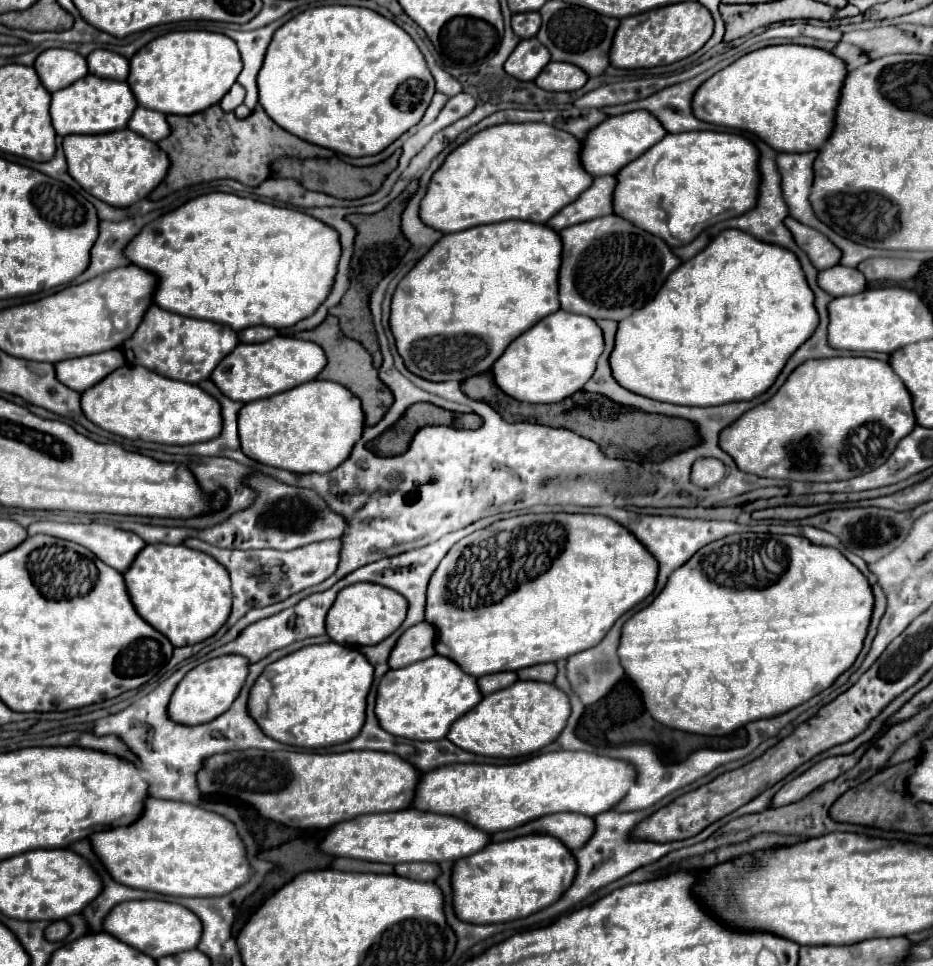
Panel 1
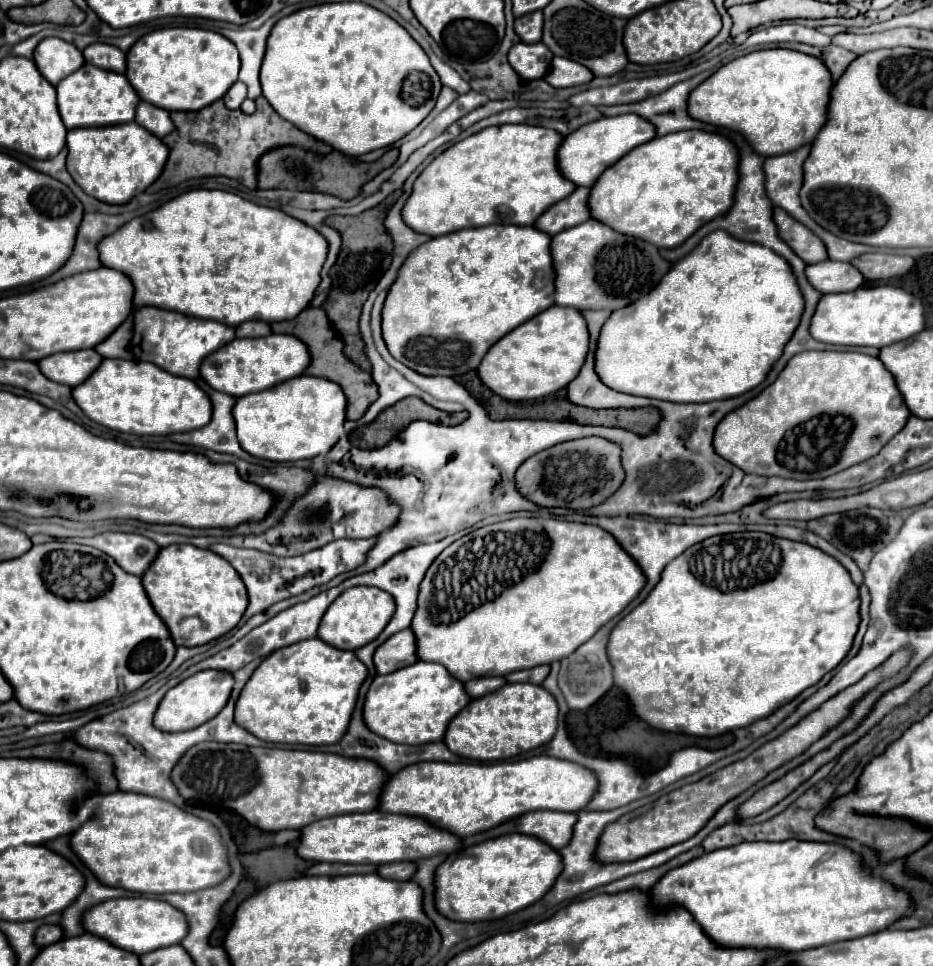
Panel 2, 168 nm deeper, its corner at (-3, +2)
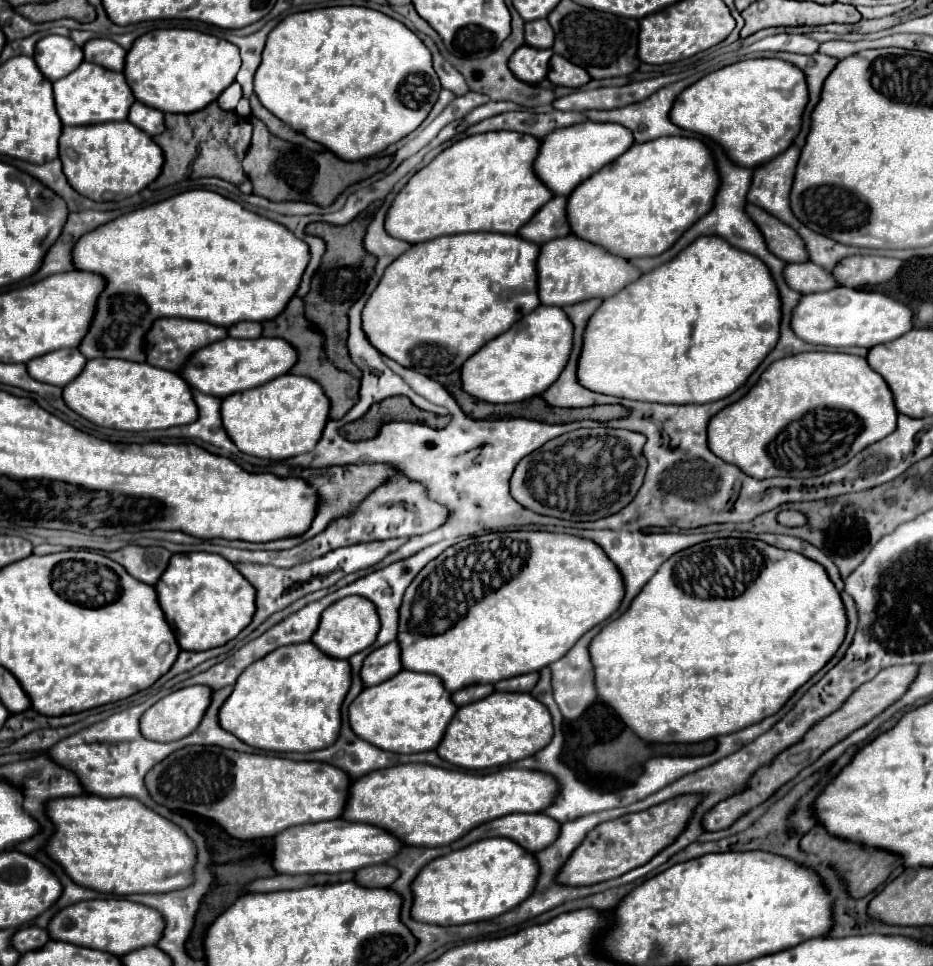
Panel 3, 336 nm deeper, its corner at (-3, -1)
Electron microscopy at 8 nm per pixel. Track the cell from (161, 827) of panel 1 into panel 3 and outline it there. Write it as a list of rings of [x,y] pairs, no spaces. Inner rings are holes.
[[[78,795],[78,797],[56,797],[56,801],[46,801],[46,815],[50,817],[50,821],[54,823],[54,833],[48,839],[48,843],[44,845],[44,853],[56,861],[64,873],[80,887],[86,889],[94,889],[98,893],[114,893],[114,895],[132,895],[132,893],[168,893],[168,891],[176,891],[182,887],[188,887],[192,883],[192,865],[196,861],[196,849],[194,843],[188,839],[188,835],[178,829],[172,821],[160,817],[158,813],[154,813],[152,809],[148,809],[146,805],[142,805],[138,799],[130,799],[130,797],[118,797],[118,799],[102,799],[98,795]]]

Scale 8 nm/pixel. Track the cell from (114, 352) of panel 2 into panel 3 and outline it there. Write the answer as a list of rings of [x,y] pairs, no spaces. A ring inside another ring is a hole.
[[[204,189],[184,191],[100,225],[78,239],[72,255],[74,269],[98,273],[106,281],[104,291],[98,295],[90,329],[78,345],[80,353],[88,359],[118,357],[128,361],[146,359],[142,341],[158,317],[210,321],[222,327],[230,327],[236,321],[262,323],[278,317],[290,297],[294,297],[310,261],[308,245],[286,227],[246,211],[232,199]]]

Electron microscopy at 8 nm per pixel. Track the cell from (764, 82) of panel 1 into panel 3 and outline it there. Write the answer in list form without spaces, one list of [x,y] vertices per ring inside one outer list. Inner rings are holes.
[[[744,59],[712,71],[684,89],[670,109],[670,121],[680,129],[716,141],[736,165],[756,169],[790,147],[800,133],[806,103],[806,79],[792,63],[782,59]]]

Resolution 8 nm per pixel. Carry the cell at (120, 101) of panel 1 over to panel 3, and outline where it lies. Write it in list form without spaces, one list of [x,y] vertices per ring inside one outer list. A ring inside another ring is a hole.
[[[84,61],[78,69],[74,69],[74,73],[54,81],[54,101],[64,125],[94,125],[106,121],[126,121],[128,109],[136,99],[122,73]]]

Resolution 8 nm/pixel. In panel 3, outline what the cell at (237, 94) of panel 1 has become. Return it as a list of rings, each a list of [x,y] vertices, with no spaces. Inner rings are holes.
[[[232,83],[228,89],[222,91],[222,95],[218,97],[218,105],[224,109],[224,111],[234,111],[238,101],[242,99],[242,89],[238,83]]]

